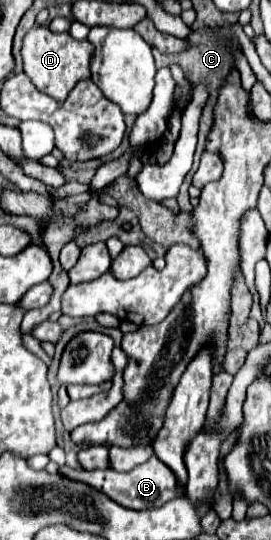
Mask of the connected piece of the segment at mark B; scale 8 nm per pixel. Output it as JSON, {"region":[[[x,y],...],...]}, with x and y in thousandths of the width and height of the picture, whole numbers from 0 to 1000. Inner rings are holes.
{"region":[[[557,846],[542,857],[498,865],[491,872],[469,872],[469,876],[432,876],[432,872],[402,872],[402,869],[387,869],[387,872],[365,872],[365,869],[358,872],[284,872],[247,861],[225,865],[225,876],[269,891],[299,891],[299,894],[321,894],[321,898],[380,909],[424,931],[439,931],[469,943],[579,943],[579,939],[609,935],[624,924],[653,920],[653,913],[668,913],[653,902],[646,880],[579,846]]]}

